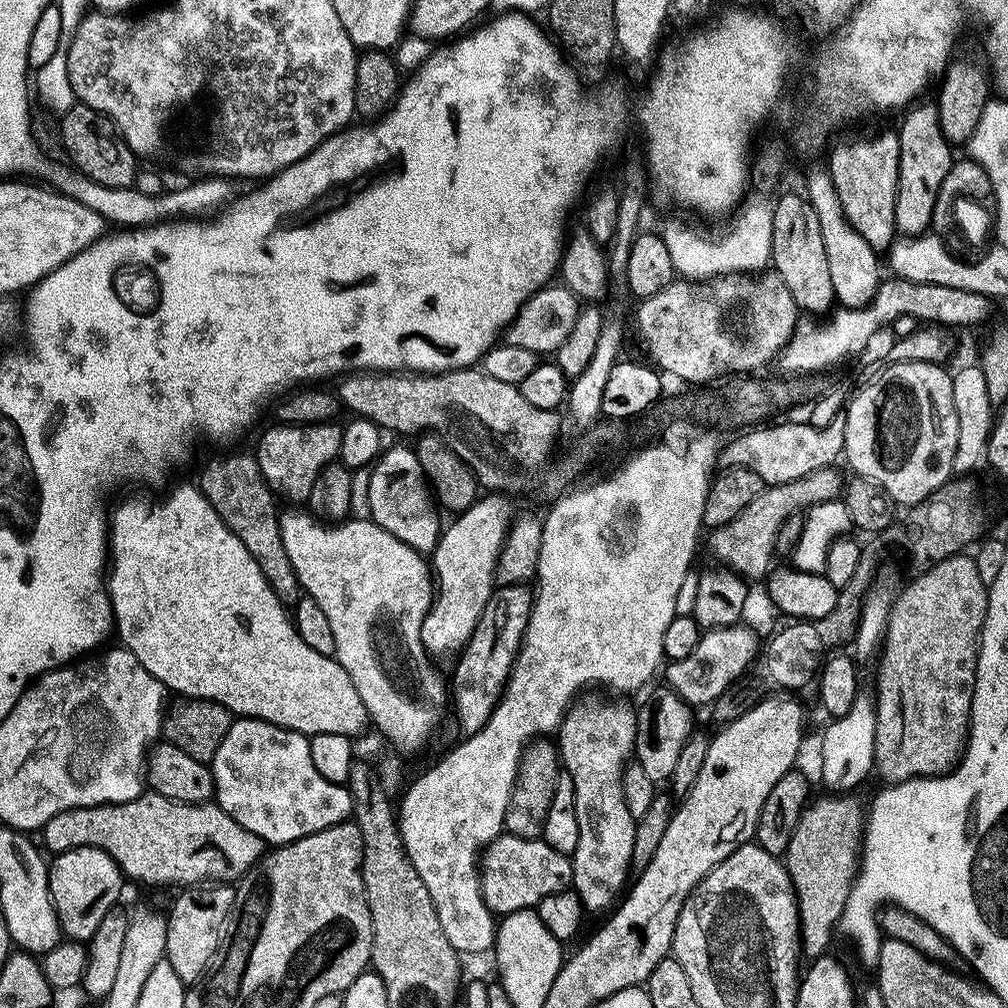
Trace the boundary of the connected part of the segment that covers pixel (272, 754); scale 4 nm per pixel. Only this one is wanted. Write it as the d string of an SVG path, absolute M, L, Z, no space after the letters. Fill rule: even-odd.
M237 719L230 734L226 734L226 742L218 746L218 754L214 754L210 765L216 783L215 803L230 814L238 826L250 830L250 834L262 838L268 846L293 844L322 830L349 823L354 816L352 793L345 785L326 782L326 778L318 774L310 755L311 745L311 739L300 732L291 732L261 720Z

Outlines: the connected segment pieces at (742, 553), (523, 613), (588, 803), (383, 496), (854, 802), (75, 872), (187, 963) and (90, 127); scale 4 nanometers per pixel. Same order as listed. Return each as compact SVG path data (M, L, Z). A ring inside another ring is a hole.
M831 466L818 470L798 482L765 487L762 498L756 499L734 522L730 522L730 526L715 529L711 533L713 558L721 560L724 563L721 565L731 566L749 581L763 581L773 571L772 554L777 553L780 532L786 522L799 517L809 508L841 499L846 480L843 480L836 470Z
M508 586L499 593L500 629L497 630L496 637L492 640L492 649L484 660L488 668L474 673L473 676L464 672L457 678L456 688L454 684L454 712L456 708L460 728L468 736L476 736L484 731L484 727L496 713L496 705L500 703L500 697L508 686L512 669L516 666L516 658L520 654L520 649L524 647L524 636L528 633L528 623L532 617L534 596L533 593L528 593L528 590L524 586Z
M583 700L569 711L558 733L563 771L574 778L580 831L572 882L576 895L589 913L607 913L615 909L625 895L630 884L628 872L633 871L637 817L634 812L632 816L632 808L624 797L624 771L636 750L640 717L635 707L632 709L616 700L609 704L591 704Z
M392 448L381 455L371 469L373 481L370 482L371 519L394 538L406 542L416 552L421 554L435 553L442 535L441 513L437 501L424 475L420 459L415 451L409 448ZM437 512L437 513L436 513ZM440 515L440 516L439 516Z
M860 794L827 795L809 803L802 822L798 822L798 830L794 830L786 857L796 900L800 903L804 952L810 958L825 955L831 949L828 947L832 944L832 935L841 927L860 870L866 827L866 800L864 804Z
M75 848L55 857L49 867L49 886L63 935L72 942L92 941L106 914L121 903L124 884L126 877L117 863L97 848Z
M201 884L188 886L176 900L172 913L167 913L168 950L166 963L174 966L174 974L186 986L195 986L208 975L212 959L218 954L220 944L226 939L230 921L236 911L236 888L227 884Z
M77 103L61 119L62 140L75 169L108 189L124 189L135 185L140 162L130 150L112 120L98 114L92 107Z

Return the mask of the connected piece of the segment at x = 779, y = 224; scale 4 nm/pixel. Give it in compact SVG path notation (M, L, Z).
M803 195L800 196L784 196L780 201L778 199L775 201L771 267L782 278L782 282L786 282L786 288L790 290L790 294L794 294L794 302L800 307L801 313L812 314L815 313L812 312L815 308L821 308L826 314L837 305L837 298L826 256L825 239L822 238L822 225L810 200Z

